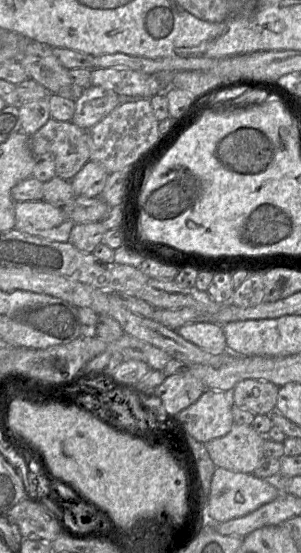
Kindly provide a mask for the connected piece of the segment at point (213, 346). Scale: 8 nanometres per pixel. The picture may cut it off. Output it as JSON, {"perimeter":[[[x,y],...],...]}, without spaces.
{"perimeter":[[[188,323],[177,329],[177,332],[184,339],[211,354],[217,355],[227,351],[226,336],[222,324]]]}

